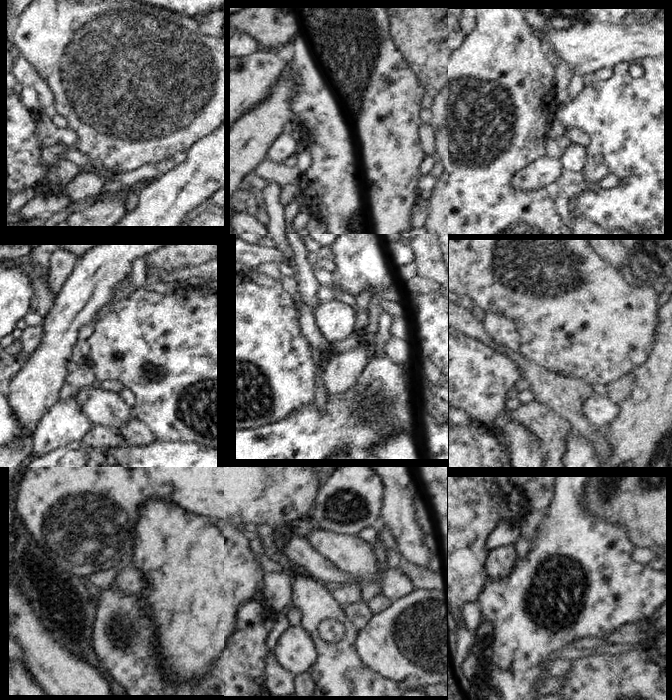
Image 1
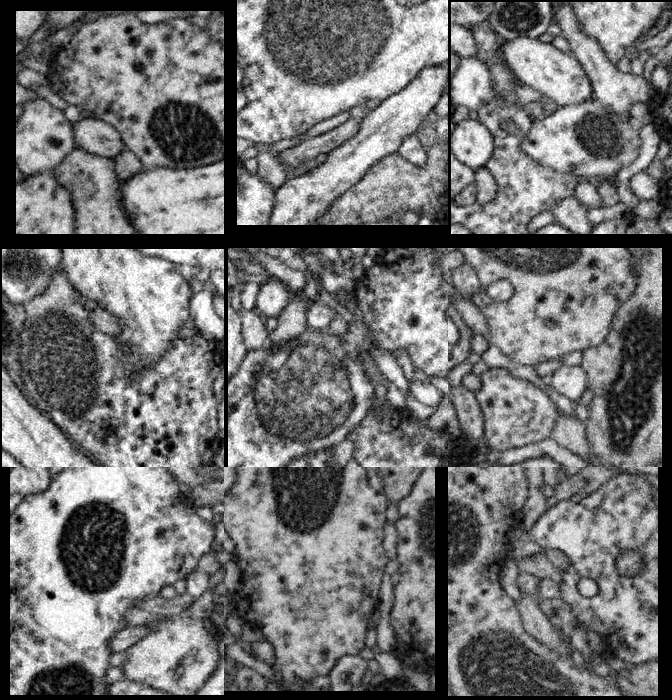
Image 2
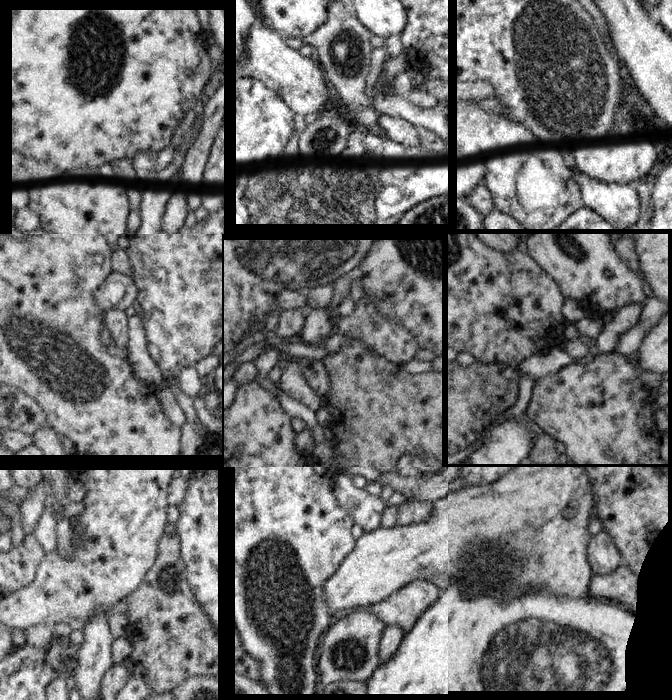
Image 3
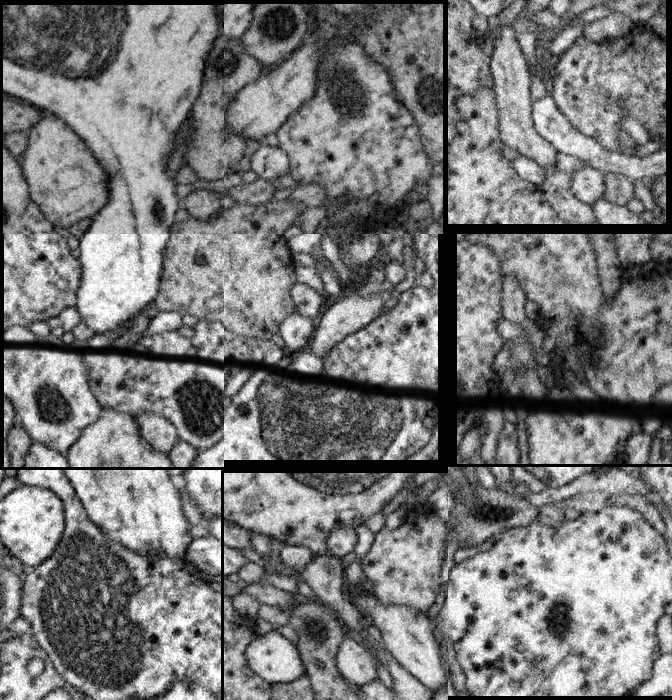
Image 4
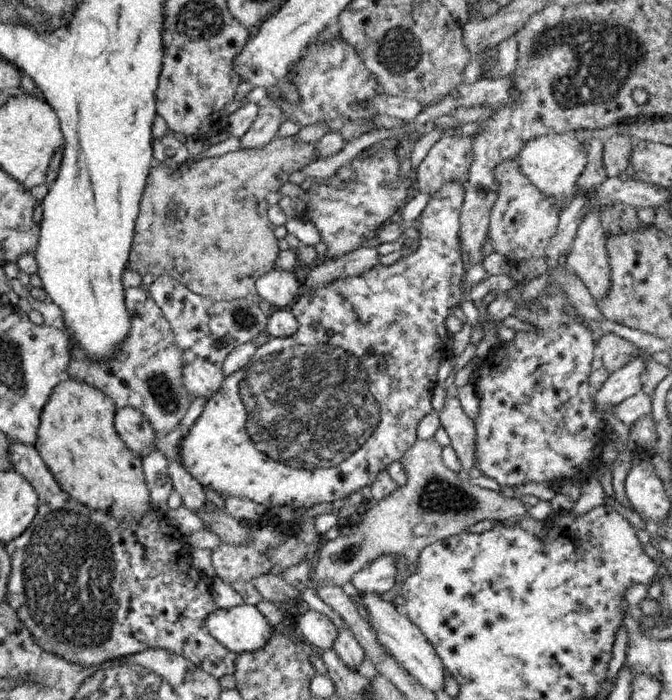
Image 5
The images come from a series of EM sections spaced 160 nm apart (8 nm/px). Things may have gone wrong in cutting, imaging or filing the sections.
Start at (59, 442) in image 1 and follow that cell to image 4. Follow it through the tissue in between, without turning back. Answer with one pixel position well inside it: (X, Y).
(44, 379)

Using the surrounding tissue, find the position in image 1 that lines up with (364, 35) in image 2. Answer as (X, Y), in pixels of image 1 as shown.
(173, 81)

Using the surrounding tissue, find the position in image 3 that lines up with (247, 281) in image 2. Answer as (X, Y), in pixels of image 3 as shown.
(344, 335)

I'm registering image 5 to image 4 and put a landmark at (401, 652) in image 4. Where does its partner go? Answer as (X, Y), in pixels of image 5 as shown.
(375, 625)

